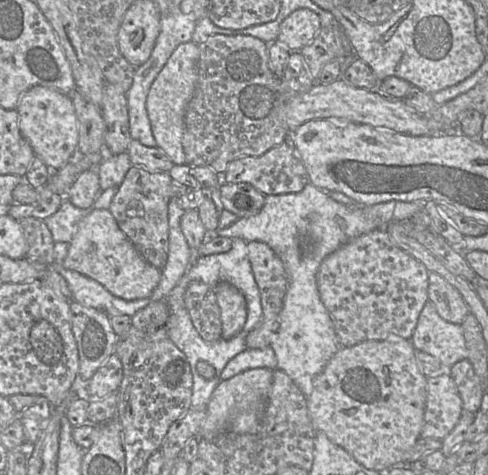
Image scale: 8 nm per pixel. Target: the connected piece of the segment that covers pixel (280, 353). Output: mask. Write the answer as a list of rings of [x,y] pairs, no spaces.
[[[309,183],[300,192],[265,196],[265,202],[256,215],[241,217],[225,229],[217,229],[209,236],[241,238],[247,242],[260,241],[268,244],[283,263],[288,288],[282,310],[276,322],[276,331],[270,343],[277,359],[277,369],[283,371],[308,396],[315,377],[324,369],[333,355],[341,348],[332,319],[323,305],[317,286],[317,273],[323,259],[348,241],[376,229],[384,229],[394,222],[395,201],[371,206],[356,205],[342,193],[327,192]]]

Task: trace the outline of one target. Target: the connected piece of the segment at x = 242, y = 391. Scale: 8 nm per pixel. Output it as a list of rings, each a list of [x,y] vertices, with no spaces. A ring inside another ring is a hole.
[[[256,368],[243,371],[234,377],[221,381],[213,391],[206,406],[199,439],[212,440],[227,431],[239,434],[256,433],[266,408],[268,395],[273,381],[273,370]]]

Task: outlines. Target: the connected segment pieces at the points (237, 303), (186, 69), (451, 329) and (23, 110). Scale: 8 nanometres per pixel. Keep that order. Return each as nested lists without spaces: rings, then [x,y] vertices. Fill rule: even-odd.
[[[228,282],[215,287],[220,309],[222,338],[229,340],[242,331],[247,319],[247,305],[243,293]]]
[[[181,43],[171,54],[166,64],[153,81],[149,90],[146,108],[157,147],[177,165],[186,163],[182,147],[185,128],[185,111],[193,95],[198,79],[198,44]]]
[[[429,300],[419,315],[410,341],[415,350],[433,356],[444,369],[468,356],[461,325],[442,319]]]
[[[34,86],[20,98],[16,111],[19,128],[33,152],[51,171],[60,169],[78,151],[78,122],[70,97],[44,86]]]

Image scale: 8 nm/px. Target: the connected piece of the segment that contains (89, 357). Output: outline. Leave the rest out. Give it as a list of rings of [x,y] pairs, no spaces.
[[[75,300],[70,301],[71,327],[77,343],[79,355],[78,376],[89,381],[97,369],[114,353],[118,336],[112,329],[110,316],[94,308],[82,306]]]

